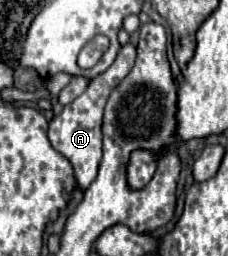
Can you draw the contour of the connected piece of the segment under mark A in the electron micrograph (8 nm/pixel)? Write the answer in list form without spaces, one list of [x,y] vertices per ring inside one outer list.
[[[132,44],[122,46],[116,62],[104,74],[94,78],[88,84],[84,94],[80,94],[74,102],[66,104],[64,110],[50,120],[48,138],[50,138],[52,146],[70,160],[80,190],[86,190],[98,174],[98,164],[102,160],[102,114],[104,114],[104,106],[108,102],[108,94],[128,76],[128,72],[134,66],[134,60],[136,60],[136,48]]]

